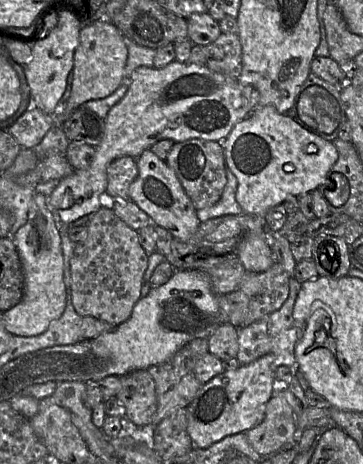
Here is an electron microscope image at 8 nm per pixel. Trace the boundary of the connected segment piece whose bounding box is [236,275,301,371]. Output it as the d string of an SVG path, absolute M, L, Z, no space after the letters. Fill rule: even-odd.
M295 276L289 283L289 294L283 305L276 311L264 316L252 324L238 328L239 350L236 359L241 365L246 365L263 355L273 355L273 369L278 366L296 367L295 345L299 339L299 328L293 319L293 307L301 288L301 283Z

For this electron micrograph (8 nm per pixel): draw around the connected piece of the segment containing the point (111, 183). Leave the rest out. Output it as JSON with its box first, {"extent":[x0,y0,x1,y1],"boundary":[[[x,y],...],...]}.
{"extent":[106,156,138,199],"boundary":[[[122,156],[107,168],[106,194],[114,199],[129,199],[129,188],[138,175],[136,158]]]}

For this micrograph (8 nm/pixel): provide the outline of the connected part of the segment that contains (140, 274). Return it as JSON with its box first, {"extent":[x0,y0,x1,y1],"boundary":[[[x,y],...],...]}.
{"extent":[70,206,148,325],"boundary":[[[101,206],[88,224],[86,238],[76,243],[70,260],[71,297],[76,312],[111,325],[127,321],[140,299],[148,256],[140,244],[138,232],[121,220],[112,208]]]}

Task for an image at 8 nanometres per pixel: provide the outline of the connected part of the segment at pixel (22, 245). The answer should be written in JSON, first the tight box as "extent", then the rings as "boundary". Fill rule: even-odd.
{"extent":[3,193,66,336],"boundary":[[[34,193],[27,221],[14,233],[12,239],[23,268],[24,292],[22,300],[16,306],[3,312],[3,323],[11,335],[37,336],[59,319],[66,307],[61,238],[49,210],[49,198],[41,193]]]}

